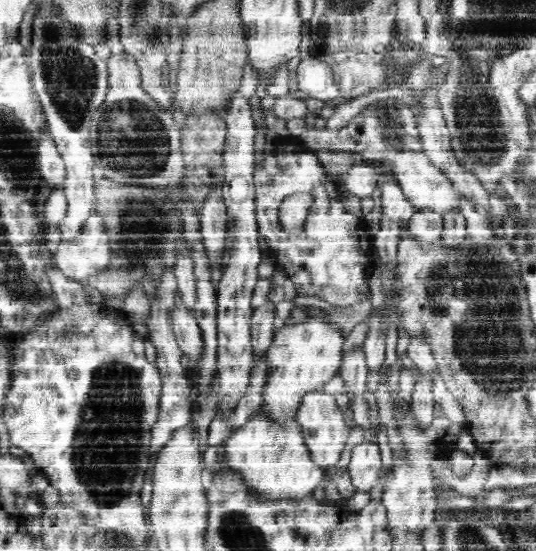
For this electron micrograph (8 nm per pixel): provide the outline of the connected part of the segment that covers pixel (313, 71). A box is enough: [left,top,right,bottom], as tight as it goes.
[294,55,340,104]

